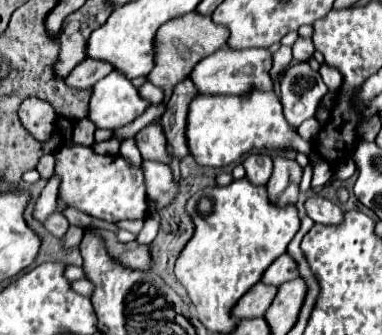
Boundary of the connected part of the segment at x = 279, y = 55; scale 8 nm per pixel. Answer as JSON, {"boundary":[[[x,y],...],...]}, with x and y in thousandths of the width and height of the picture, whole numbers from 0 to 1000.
{"boundary":[[[733,137],[733,149],[717,161],[717,197],[712,197],[712,233],[728,233],[728,215],[738,215],[764,185],[764,143]]]}

